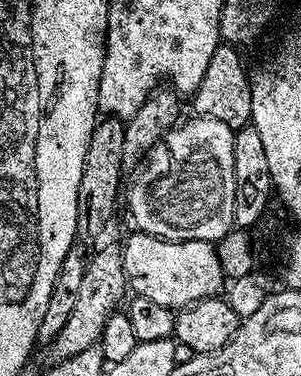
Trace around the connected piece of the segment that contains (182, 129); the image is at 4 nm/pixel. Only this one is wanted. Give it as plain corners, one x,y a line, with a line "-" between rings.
193,116
190,122
182,121
173,127
163,139
163,144
158,144
149,151
144,159
143,165
136,171
133,183
128,183
127,198
129,194
129,214
133,217
133,222
138,231
143,234
150,234
156,238
166,238
172,242
182,242
183,240
203,240
204,242
216,243
224,238
226,234
234,229
233,213
235,212
235,152
233,151
234,127
223,124
223,120
211,120
200,116

